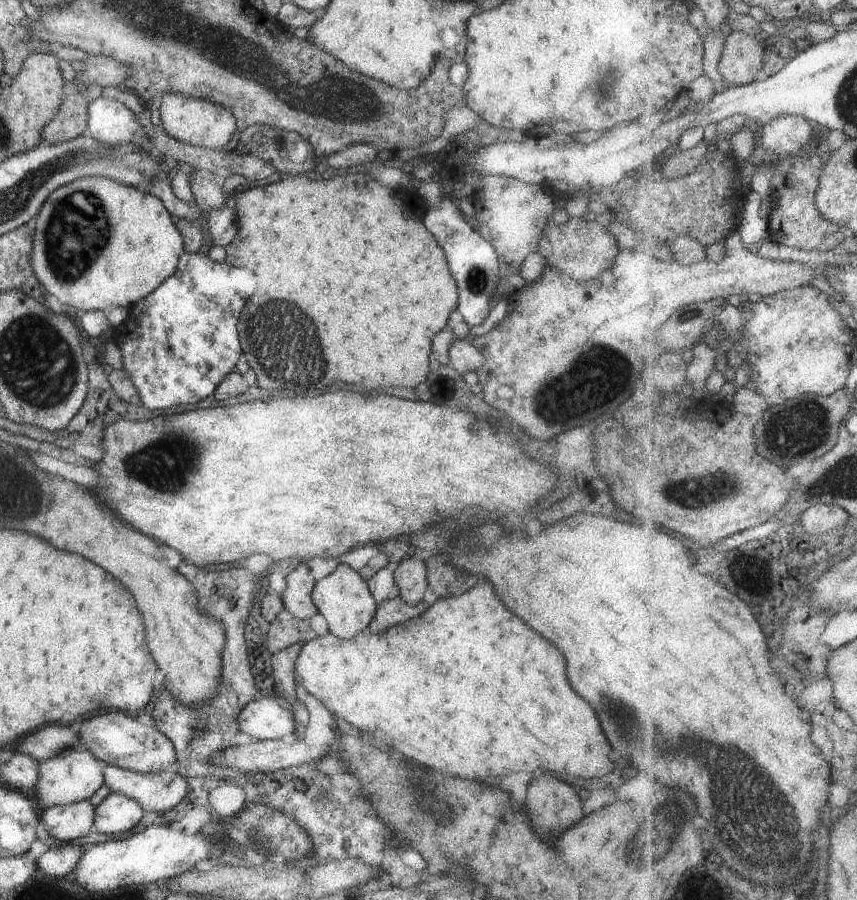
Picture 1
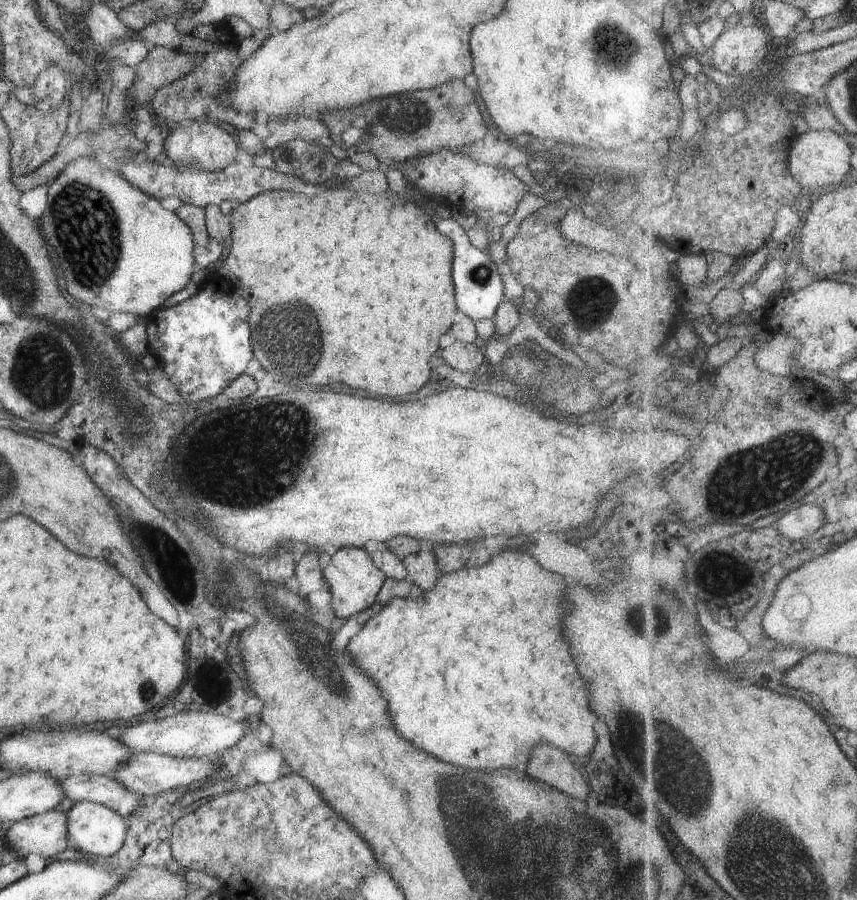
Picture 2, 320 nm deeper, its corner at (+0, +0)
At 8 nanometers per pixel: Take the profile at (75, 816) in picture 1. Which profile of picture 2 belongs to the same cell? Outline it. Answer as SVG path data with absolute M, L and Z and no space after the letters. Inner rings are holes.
M51 809L8 824L3 831L7 848L14 850L19 858L25 858L28 854L39 854L45 859L63 852L68 847L66 816L64 814Z

